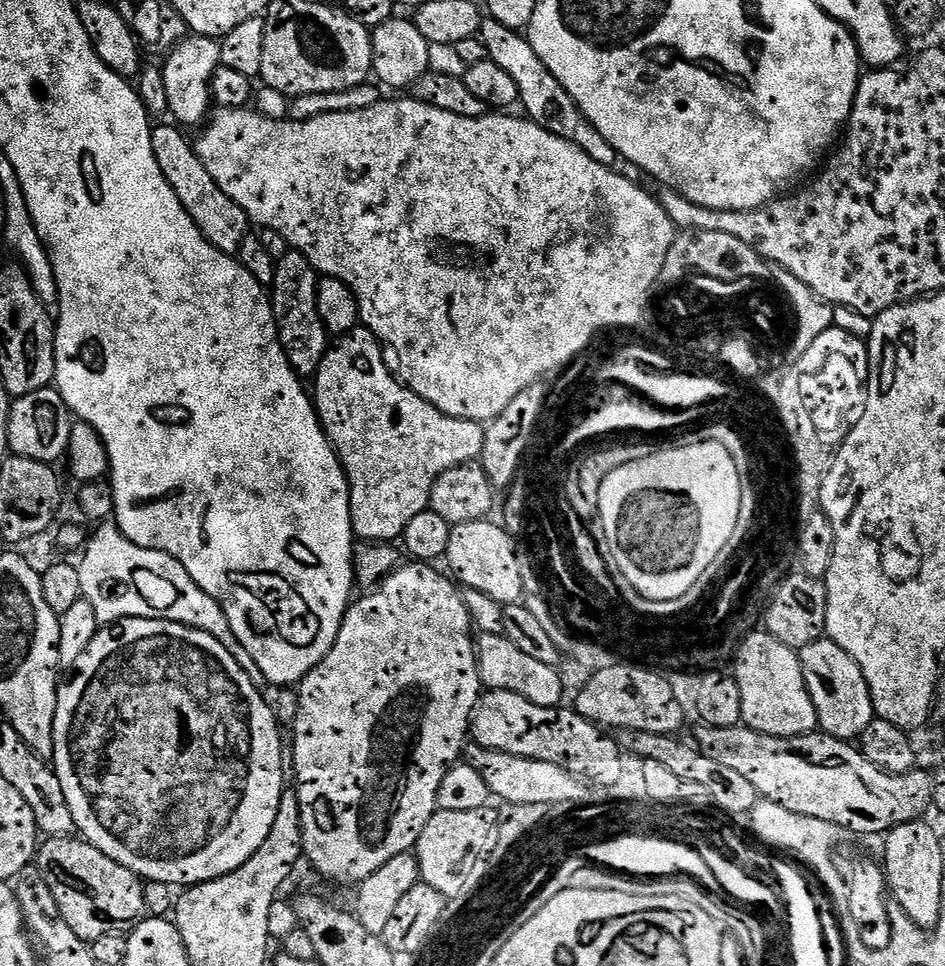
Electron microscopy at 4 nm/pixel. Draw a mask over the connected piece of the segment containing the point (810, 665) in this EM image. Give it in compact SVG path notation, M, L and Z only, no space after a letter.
M827 638L810 642L806 647L799 649L799 653L800 665L804 667L804 681L816 707L816 723L819 731L839 740L855 741L866 730L866 726L870 726L870 722L877 719L876 711L872 705L870 686L858 666L858 662L842 646L838 646Z

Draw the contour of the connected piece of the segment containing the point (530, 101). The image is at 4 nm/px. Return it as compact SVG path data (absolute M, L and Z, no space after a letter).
M488 18L481 23L478 38L463 40L455 46L462 57L462 62L468 65L482 62L487 56L487 59L502 66L502 70L506 70L506 74L514 78L514 86L518 86L520 95L519 107L524 107L523 115L532 123L542 126L547 132L553 132L555 136L566 138L566 142L574 142L574 146L590 154L594 162L610 169L617 167L618 157L614 146L610 146L610 142L606 142L606 138L602 138L598 130L594 130L594 126L584 117L582 110L578 110L574 98L566 94L562 82L558 82L558 78L554 78L554 74L546 70L542 58L534 54L534 46L530 46L527 35L521 34L517 29L506 26L502 22Z

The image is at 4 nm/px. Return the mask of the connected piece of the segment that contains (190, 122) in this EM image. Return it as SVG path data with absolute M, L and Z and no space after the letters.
M190 34L167 53L166 62L163 61L162 64L162 74L168 97L168 111L181 127L196 128L209 119L210 109L214 104L212 76L221 65L221 48L221 43L215 37Z

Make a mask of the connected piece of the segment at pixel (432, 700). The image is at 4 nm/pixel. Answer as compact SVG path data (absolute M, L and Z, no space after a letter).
M428 562L401 563L396 571L364 594L361 600L353 599L338 630L334 646L330 646L322 662L310 669L298 684L297 718L290 727L290 764L291 767L292 764L296 767L294 789L300 803L303 855L322 875L329 876L340 884L356 884L359 880L367 882L381 870L387 869L395 856L400 856L403 852L411 853L415 849L422 830L426 830L426 822L430 822L430 818L438 810L438 790L449 779L450 769L461 759L470 736L473 713L482 695L478 644L474 634L472 638L472 615L468 613L461 589L436 568L439 567Z

